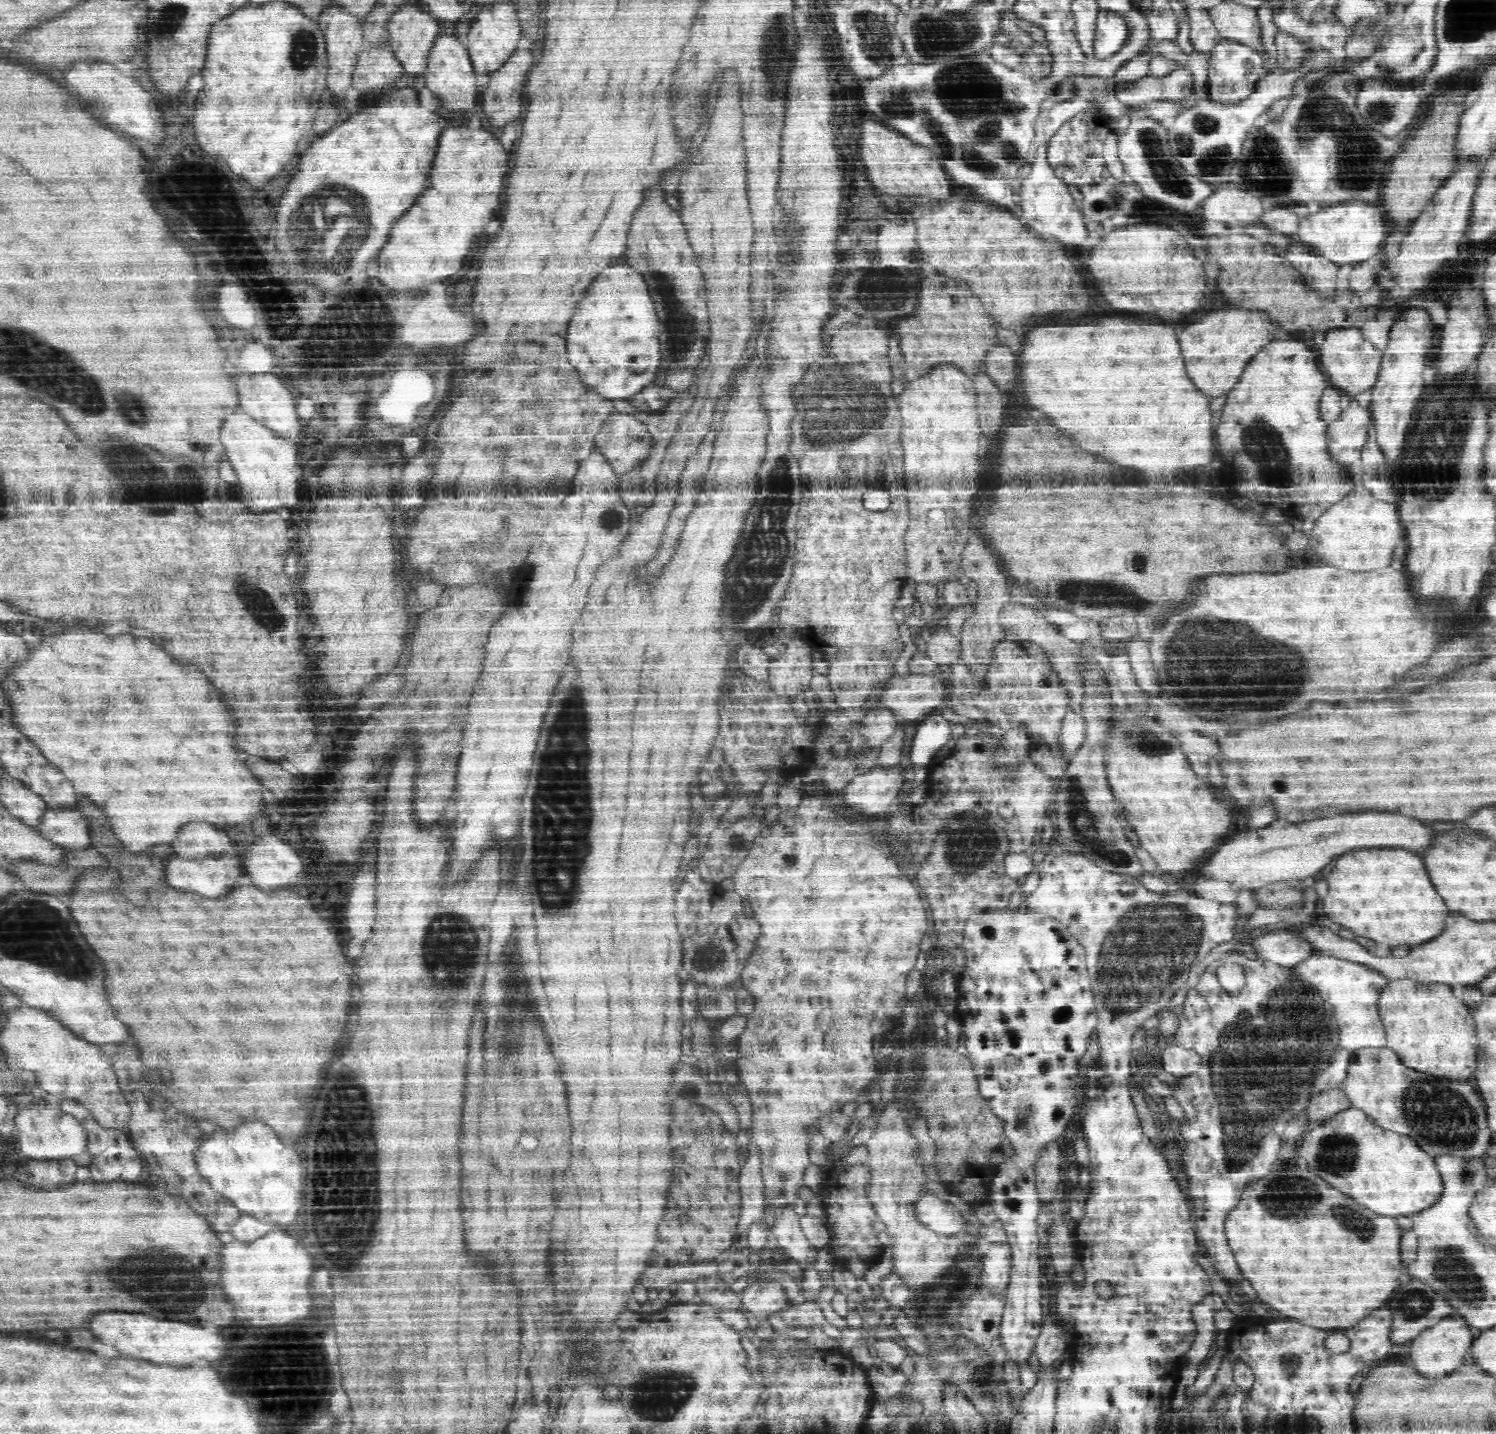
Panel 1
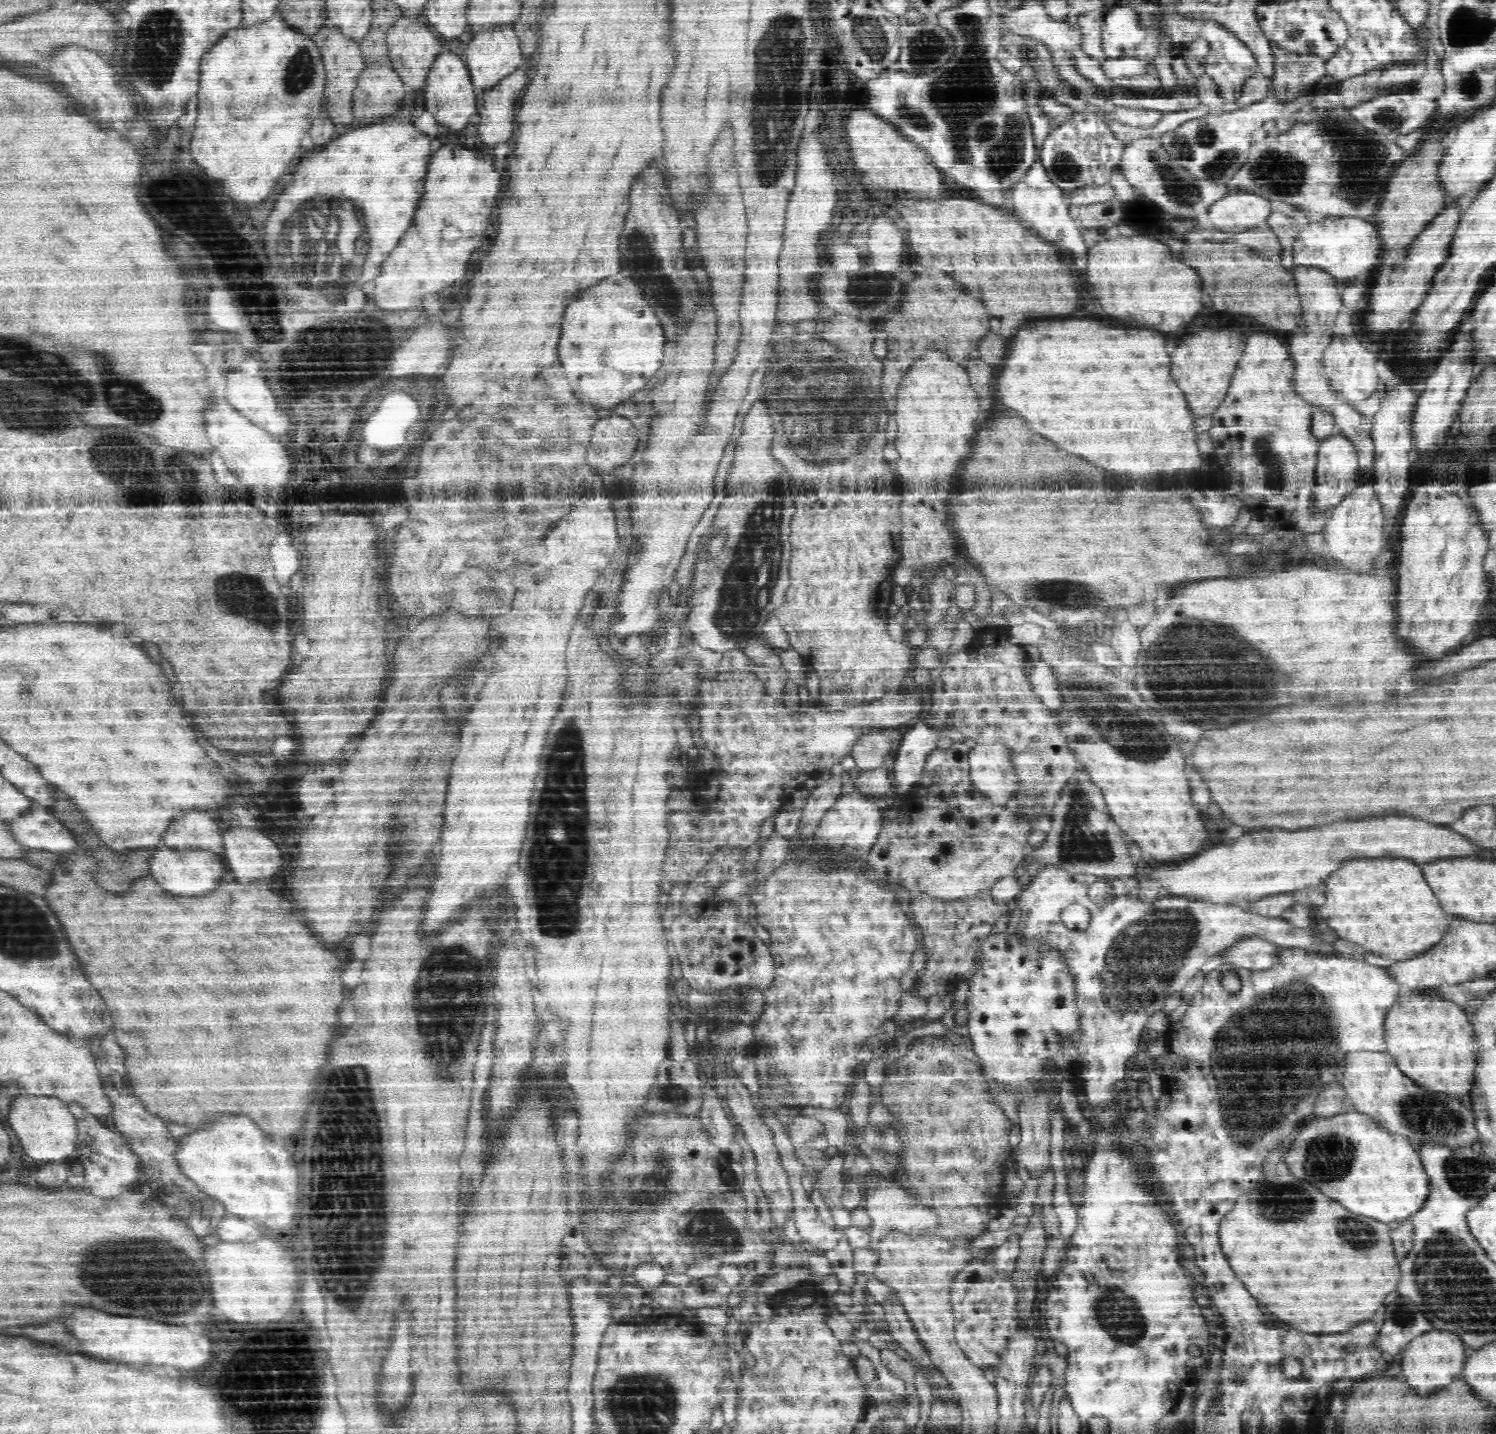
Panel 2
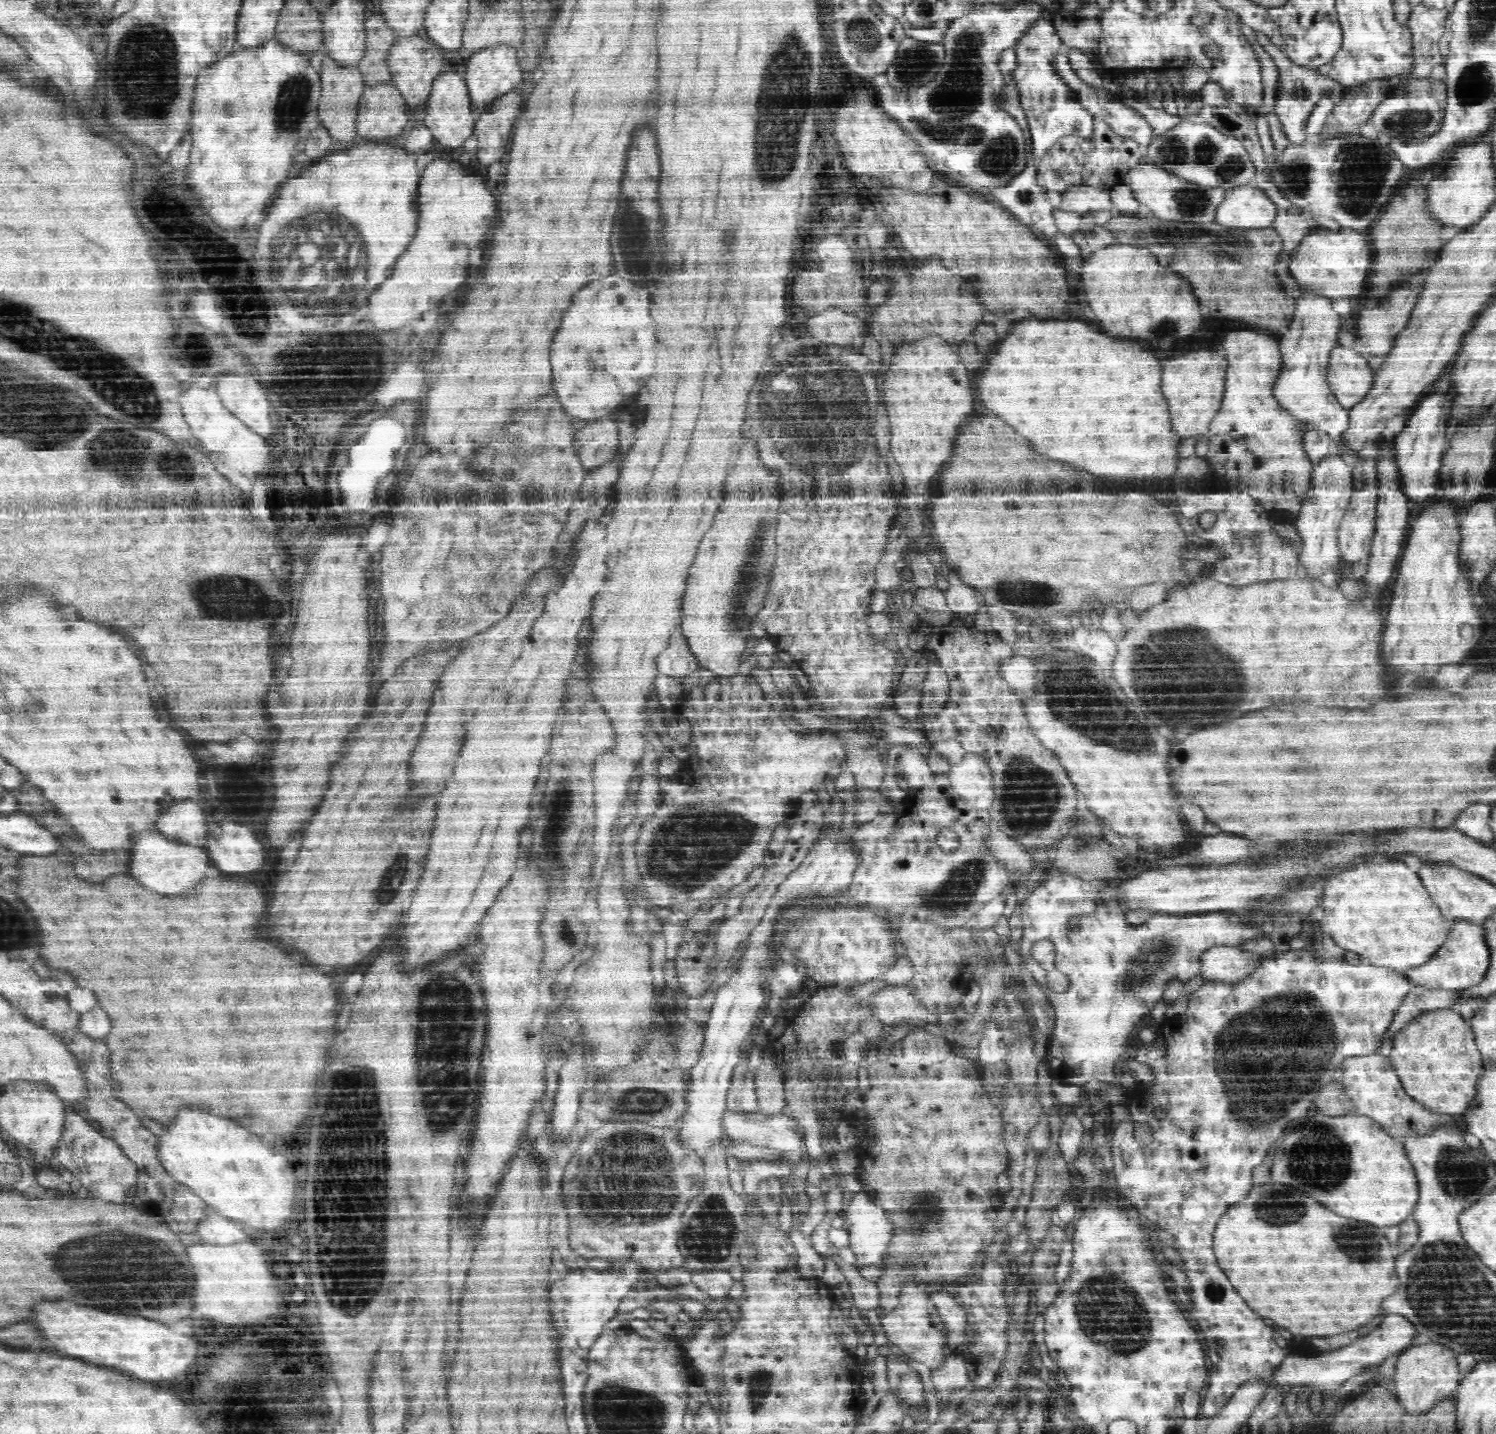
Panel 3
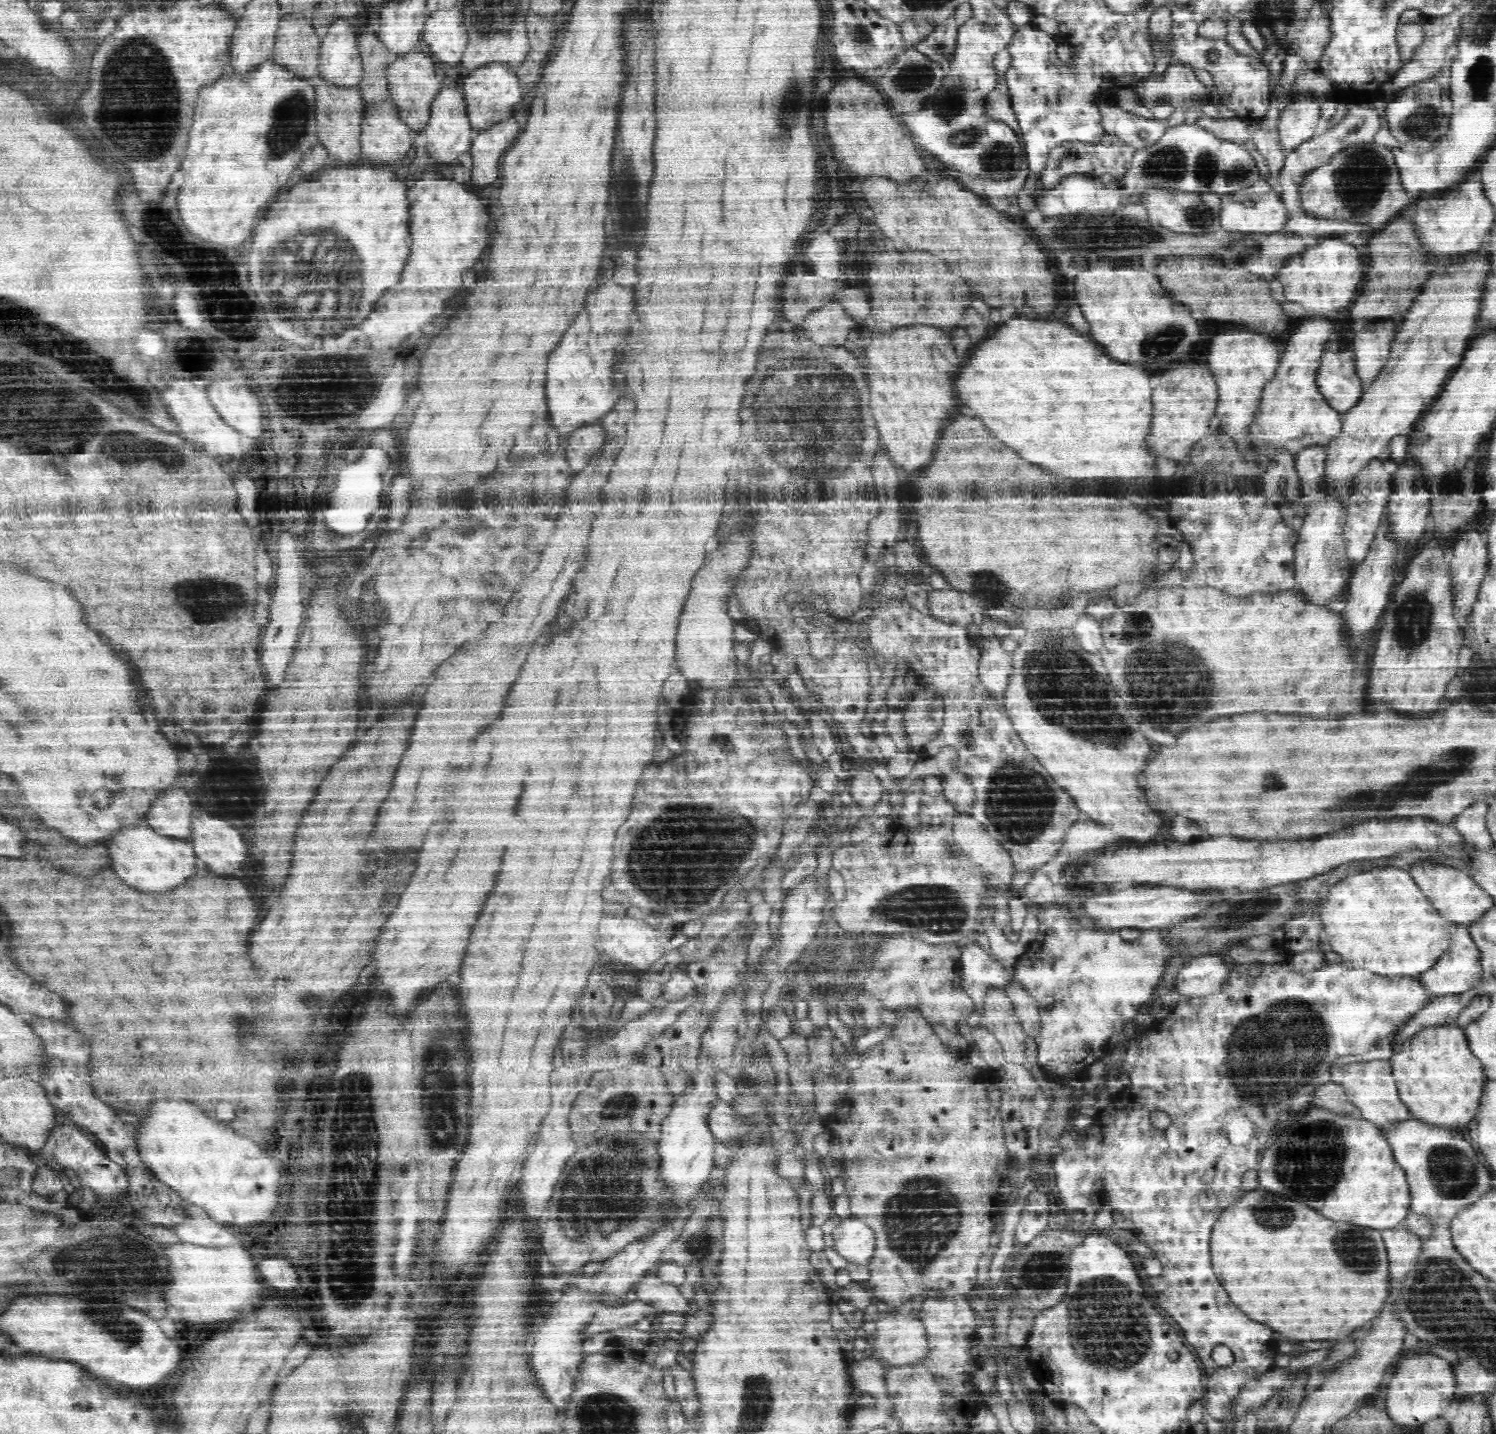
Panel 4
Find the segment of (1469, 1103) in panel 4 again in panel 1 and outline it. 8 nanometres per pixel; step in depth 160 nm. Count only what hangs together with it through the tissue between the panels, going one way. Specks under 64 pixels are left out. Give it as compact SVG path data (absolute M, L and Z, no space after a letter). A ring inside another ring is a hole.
M1392 980L1378 990L1378 1012L1384 1028L1386 1028L1387 1048L1394 1050L1406 1065L1418 1071L1430 1072L1432 1075L1458 1076L1466 1080L1476 1070L1476 1048L1478 1037L1477 1024L1471 1010L1462 999L1454 996L1452 985L1442 981Z

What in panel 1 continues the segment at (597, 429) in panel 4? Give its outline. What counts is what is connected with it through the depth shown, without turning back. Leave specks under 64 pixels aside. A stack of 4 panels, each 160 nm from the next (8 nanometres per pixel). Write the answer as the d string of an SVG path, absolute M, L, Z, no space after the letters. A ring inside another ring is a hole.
M612 414L606 418L604 426L596 436L596 444L606 448L610 456L610 464L618 474L639 469L643 462L652 454L655 444L650 444L649 426L636 420L635 415Z

